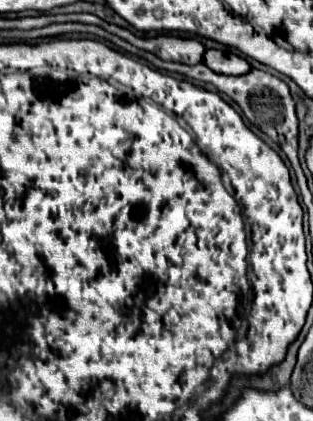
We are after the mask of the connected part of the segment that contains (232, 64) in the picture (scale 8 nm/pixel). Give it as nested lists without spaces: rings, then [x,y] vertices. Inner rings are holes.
[[[207,49],[203,55],[203,63],[223,75],[243,75],[251,69],[251,65],[245,59],[237,55],[225,55],[217,49]]]

